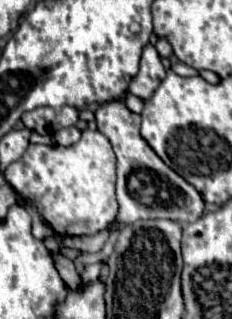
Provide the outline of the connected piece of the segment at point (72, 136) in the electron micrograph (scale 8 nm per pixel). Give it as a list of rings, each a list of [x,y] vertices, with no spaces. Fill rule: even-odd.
[[[71,126],[71,128],[61,128],[61,130],[57,130],[57,132],[53,134],[53,138],[55,138],[61,146],[71,146],[71,144],[75,144],[75,142],[81,138],[81,132],[79,132],[75,126]]]

